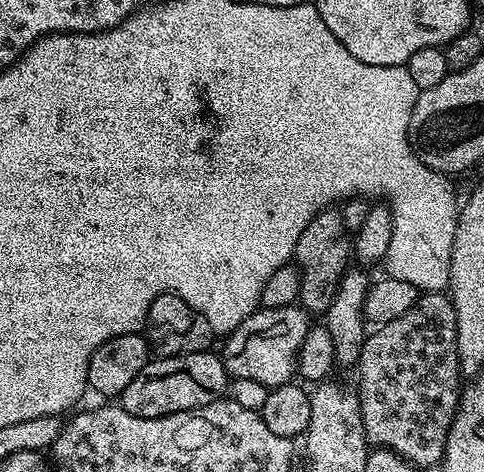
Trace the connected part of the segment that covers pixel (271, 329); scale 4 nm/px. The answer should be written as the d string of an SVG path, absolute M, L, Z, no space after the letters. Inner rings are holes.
M297 304L278 308L258 307L234 332L228 333L223 351L225 369L233 380L252 378L263 386L275 389L290 383L297 372L297 355L311 327L310 313Z

